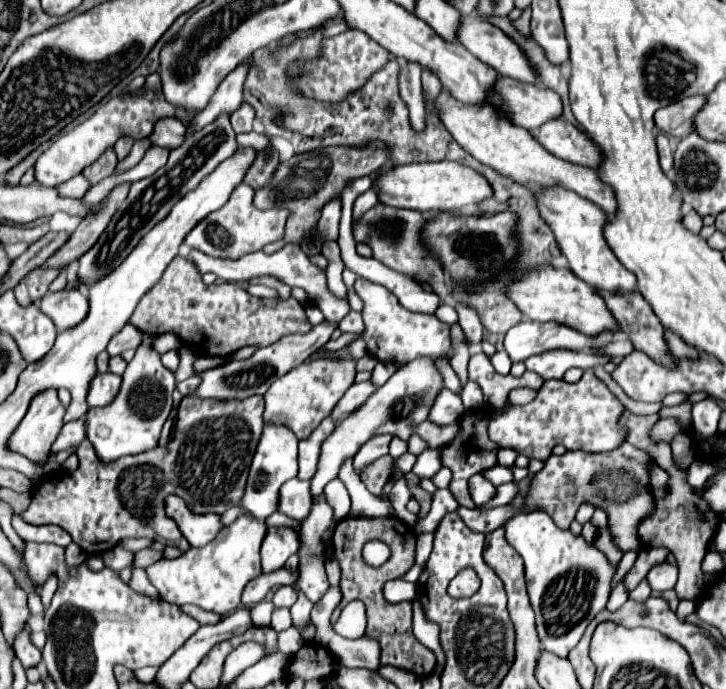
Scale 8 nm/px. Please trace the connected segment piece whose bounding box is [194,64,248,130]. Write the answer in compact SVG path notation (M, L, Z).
M240 64L230 76L220 84L220 88L214 92L212 100L208 102L208 108L204 108L196 118L194 118L194 128L200 130L206 124L210 124L218 114L222 112L234 112L242 104L242 84L246 78L248 66Z

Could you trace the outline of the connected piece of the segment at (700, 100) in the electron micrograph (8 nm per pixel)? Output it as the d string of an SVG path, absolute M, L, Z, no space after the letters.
M692 96L678 100L676 104L670 104L666 108L660 108L656 112L656 128L672 136L684 136L694 132L692 116L702 108L704 102L706 96Z

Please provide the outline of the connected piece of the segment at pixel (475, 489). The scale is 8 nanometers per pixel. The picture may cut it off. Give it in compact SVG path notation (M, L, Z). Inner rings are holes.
M474 474L470 478L470 494L476 506L484 506L496 494L496 486L490 480L486 480L482 474Z

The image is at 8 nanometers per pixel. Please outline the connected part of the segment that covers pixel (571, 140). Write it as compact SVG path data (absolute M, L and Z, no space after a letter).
M564 118L544 122L538 128L538 132L534 134L534 138L550 154L554 154L562 160L568 160L572 164L598 168L598 164L602 160L596 144L592 144L586 134L582 134L576 126L572 126Z

